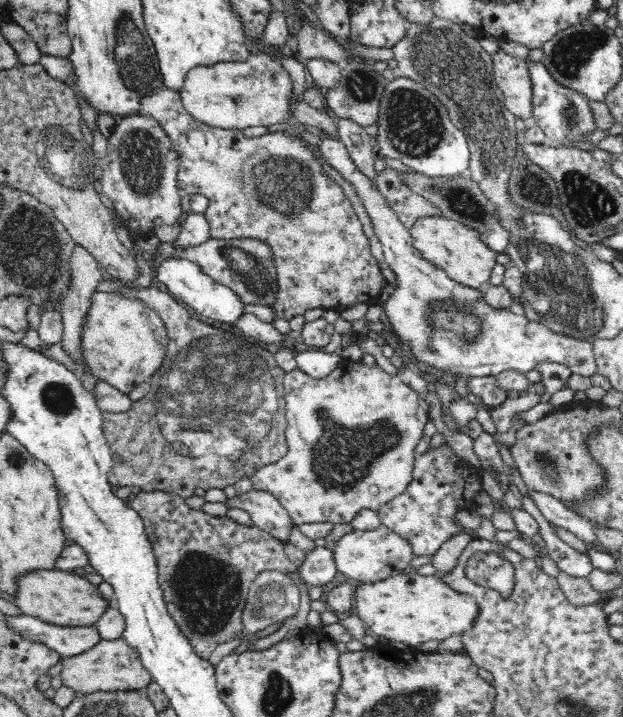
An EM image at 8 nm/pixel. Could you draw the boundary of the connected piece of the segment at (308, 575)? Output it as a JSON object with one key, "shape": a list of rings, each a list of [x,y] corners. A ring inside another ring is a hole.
{"shape":[[[317,548],[314,552],[306,554],[306,560],[297,570],[308,586],[326,585],[336,578],[337,568],[334,561],[334,550]]]}

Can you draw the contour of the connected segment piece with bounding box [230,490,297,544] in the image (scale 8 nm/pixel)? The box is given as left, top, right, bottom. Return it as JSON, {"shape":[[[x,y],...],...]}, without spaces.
{"shape":[[[252,490],[250,494],[240,497],[232,498],[232,508],[248,512],[253,526],[268,532],[282,543],[290,542],[291,531],[294,531],[297,525],[271,493]]]}

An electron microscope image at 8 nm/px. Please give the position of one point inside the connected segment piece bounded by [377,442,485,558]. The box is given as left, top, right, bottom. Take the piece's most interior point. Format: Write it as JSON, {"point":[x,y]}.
{"point":[442,486]}

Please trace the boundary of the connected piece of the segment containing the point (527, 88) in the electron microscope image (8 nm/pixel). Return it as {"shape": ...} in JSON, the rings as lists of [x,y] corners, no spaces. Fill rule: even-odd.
{"shape":[[[501,50],[493,56],[494,80],[504,95],[508,112],[527,124],[533,117],[529,64]]]}

